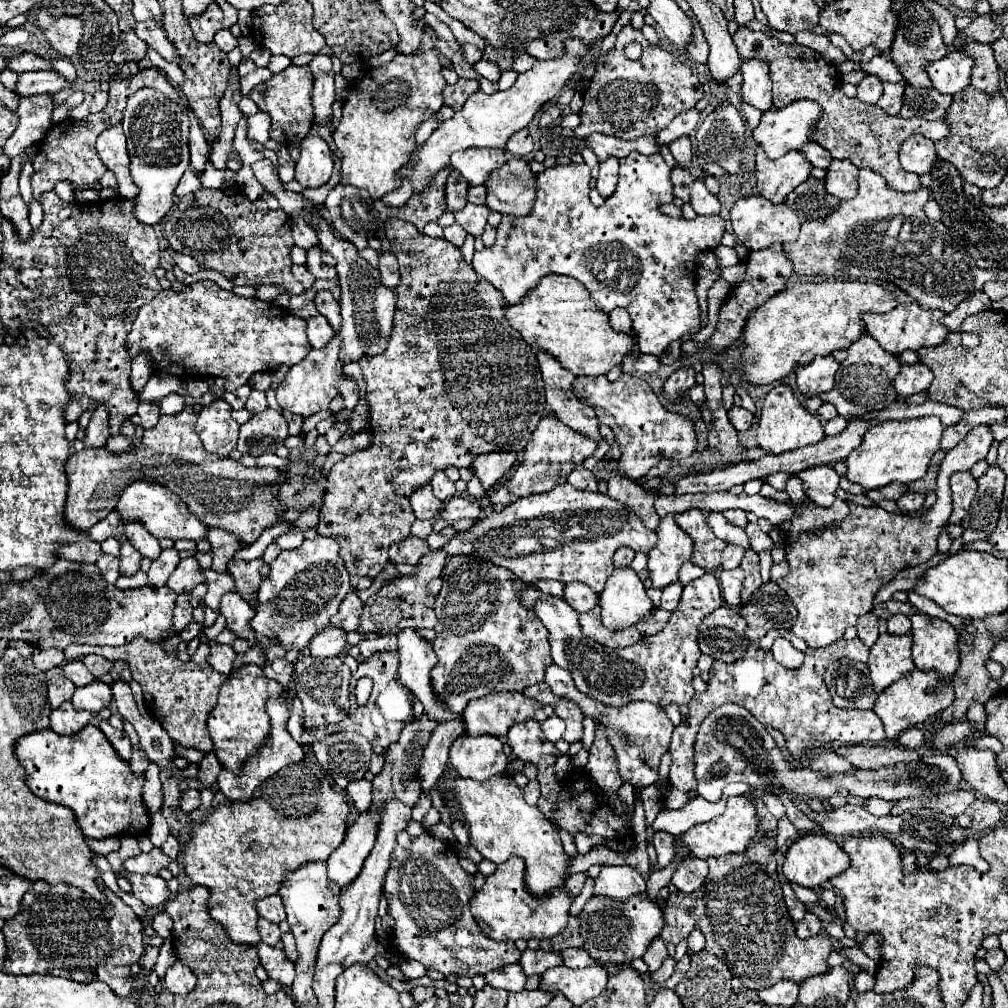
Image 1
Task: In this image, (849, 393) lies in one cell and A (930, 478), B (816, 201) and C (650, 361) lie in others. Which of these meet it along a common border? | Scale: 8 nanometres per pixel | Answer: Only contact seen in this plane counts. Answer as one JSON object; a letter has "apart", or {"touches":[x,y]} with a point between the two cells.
{"A":"apart","B":"apart","C":"apart"}

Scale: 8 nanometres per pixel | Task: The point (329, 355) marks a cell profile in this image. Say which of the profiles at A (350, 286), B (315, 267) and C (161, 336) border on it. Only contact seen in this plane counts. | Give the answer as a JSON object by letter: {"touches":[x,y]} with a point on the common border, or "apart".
{"A":{"touches":[341,360]},"B":"apart","C":{"touches":[302,358]}}

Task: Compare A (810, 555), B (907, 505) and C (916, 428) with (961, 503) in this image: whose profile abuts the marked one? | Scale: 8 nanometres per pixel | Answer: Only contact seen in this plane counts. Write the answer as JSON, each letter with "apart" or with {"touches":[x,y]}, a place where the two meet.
{"A":{"touches":[951,491]},"B":"apart","C":"apart"}

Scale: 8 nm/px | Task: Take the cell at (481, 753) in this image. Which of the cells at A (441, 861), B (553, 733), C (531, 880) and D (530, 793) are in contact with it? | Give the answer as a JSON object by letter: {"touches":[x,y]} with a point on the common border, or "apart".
{"A":"apart","B":"apart","C":{"touches":[477,779]},"D":"apart"}

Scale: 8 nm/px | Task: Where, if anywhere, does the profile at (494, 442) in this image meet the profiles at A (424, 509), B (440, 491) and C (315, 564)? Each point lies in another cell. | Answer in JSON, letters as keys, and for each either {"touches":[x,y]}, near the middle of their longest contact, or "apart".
{"A":{"touches":[413,494]},"B":{"touches":[434,474]},"C":{"touches":[338,551]}}

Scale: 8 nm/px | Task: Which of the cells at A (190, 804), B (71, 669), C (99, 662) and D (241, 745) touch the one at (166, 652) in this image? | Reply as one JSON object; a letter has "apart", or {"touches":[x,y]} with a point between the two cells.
{"A":"apart","B":{"touches":[73,659]},"C":{"touches":[100,655]},"D":{"touches":[210,712]}}

